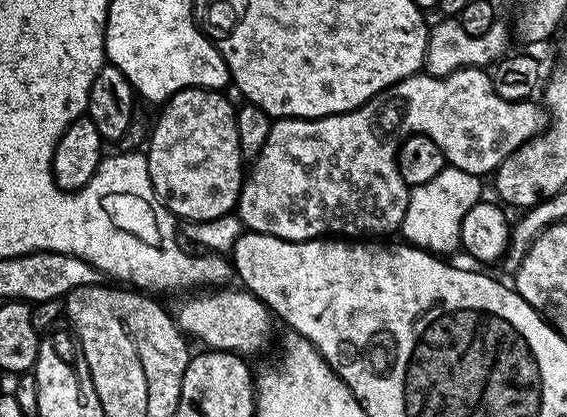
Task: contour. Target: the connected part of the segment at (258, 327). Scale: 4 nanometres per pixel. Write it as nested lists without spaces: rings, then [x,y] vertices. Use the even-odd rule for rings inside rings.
[[[220,286],[215,290],[196,290],[185,295],[188,297],[181,302],[180,309],[175,309],[174,319],[185,337],[191,338],[193,341],[195,341],[194,339],[201,340],[205,349],[217,352],[234,352],[248,358],[251,357],[251,352],[260,352],[267,346],[268,339],[272,336],[274,317],[253,292],[241,290],[239,287],[236,287],[237,289],[232,287]]]

